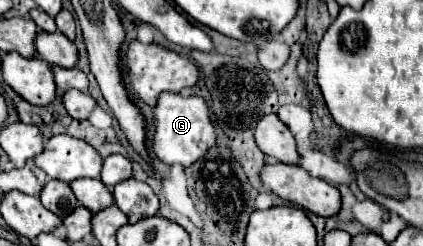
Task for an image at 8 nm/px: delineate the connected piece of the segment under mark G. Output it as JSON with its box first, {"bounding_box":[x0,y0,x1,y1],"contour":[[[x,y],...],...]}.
{"bounding_box":[152,93,216,167],"contour":[[[162,93],[154,107],[154,137],[152,137],[152,151],[154,155],[166,165],[182,165],[190,167],[198,161],[216,141],[214,125],[210,123],[210,113],[202,97],[190,95],[182,97],[178,93]]]}

